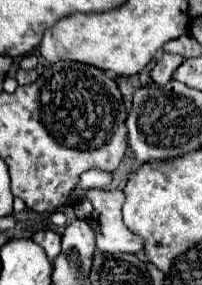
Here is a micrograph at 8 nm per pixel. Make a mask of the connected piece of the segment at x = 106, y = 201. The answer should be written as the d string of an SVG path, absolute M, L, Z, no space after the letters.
M90 189L84 193L86 199L92 199L93 211L88 218L95 232L96 247L102 253L138 253L144 247L144 239L132 233L122 221L122 203L124 193L120 189Z

